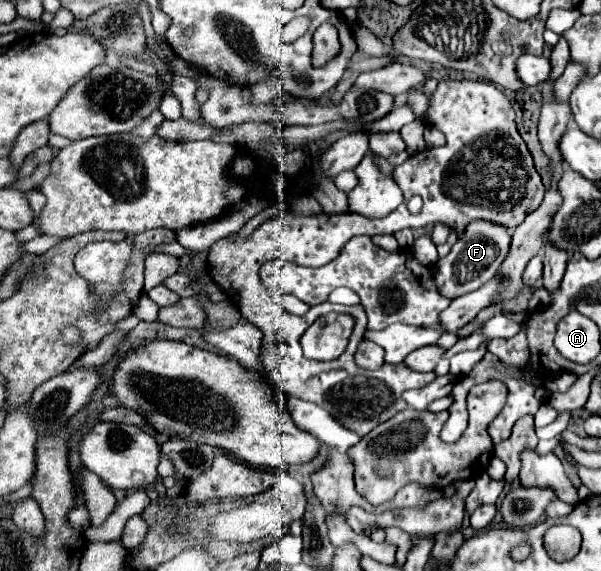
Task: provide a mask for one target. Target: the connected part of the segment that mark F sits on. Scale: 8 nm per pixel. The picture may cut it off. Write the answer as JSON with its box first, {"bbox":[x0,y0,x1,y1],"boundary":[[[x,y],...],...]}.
{"bbox":[435,220,511,298],"boundary":[[[475,220],[467,224],[463,236],[453,244],[451,252],[445,258],[439,258],[435,264],[435,282],[443,296],[457,298],[475,288],[481,288],[491,276],[501,268],[503,260],[509,256],[511,232],[507,228],[499,228],[499,224],[491,224],[489,220]]]}

